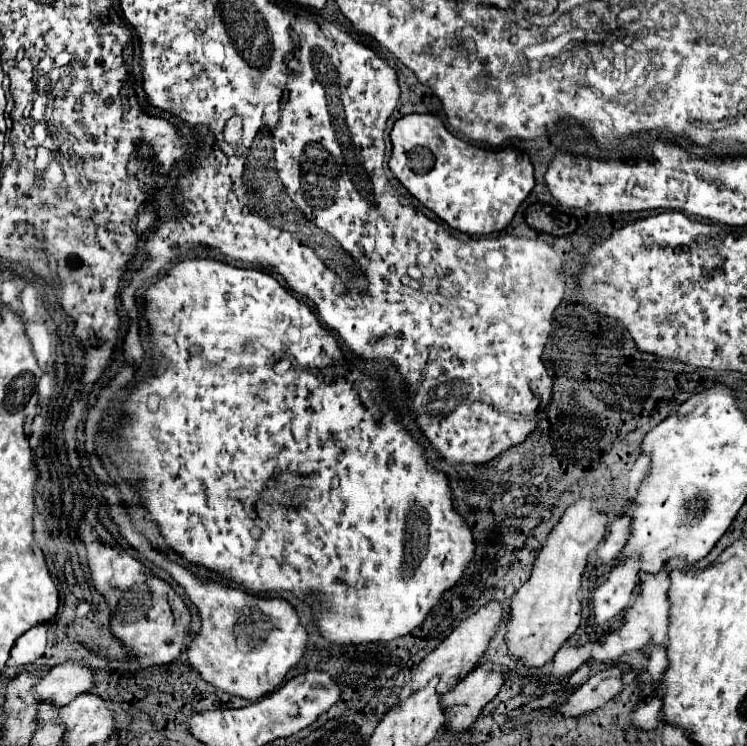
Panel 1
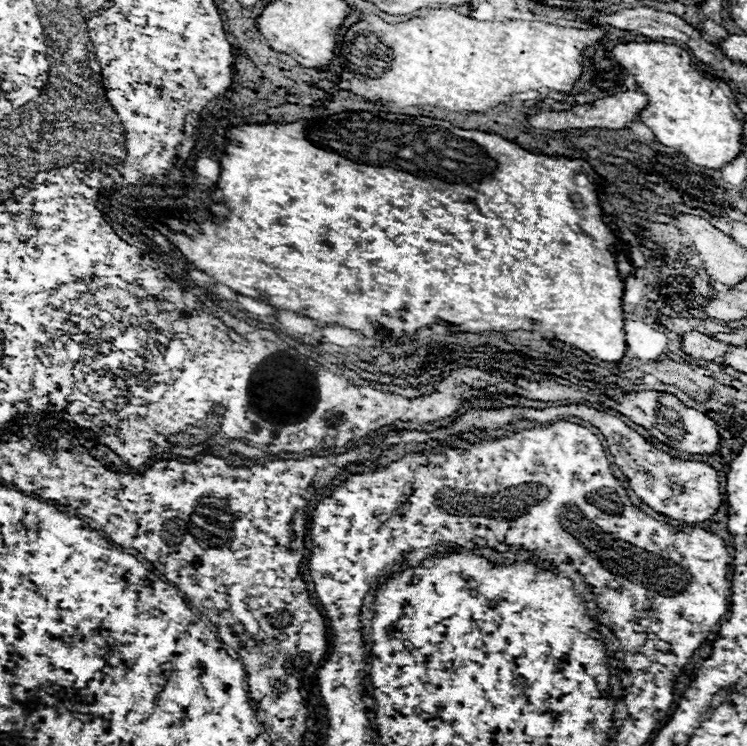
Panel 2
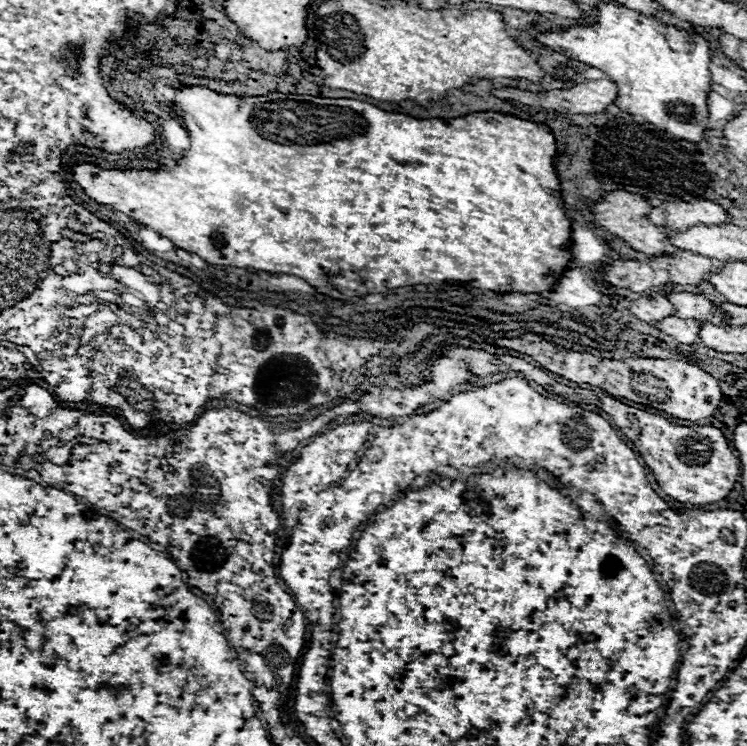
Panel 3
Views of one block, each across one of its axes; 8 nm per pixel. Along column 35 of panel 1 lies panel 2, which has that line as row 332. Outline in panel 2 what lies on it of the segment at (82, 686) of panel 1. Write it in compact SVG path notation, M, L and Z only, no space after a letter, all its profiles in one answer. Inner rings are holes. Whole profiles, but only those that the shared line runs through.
M686 332L682 336L682 348L692 358L714 360L714 362L724 362L724 354L730 352L728 344L716 342L708 336L702 336L702 334L696 334L696 332Z

